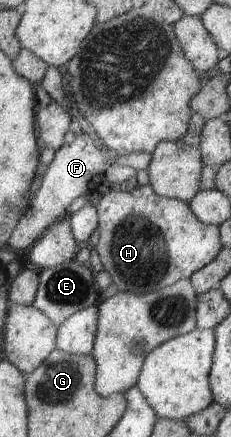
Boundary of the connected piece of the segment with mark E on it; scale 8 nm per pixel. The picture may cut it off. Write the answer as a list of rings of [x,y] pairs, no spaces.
[[[75,259],[43,268],[38,274],[38,288],[32,306],[41,310],[43,315],[55,327],[61,325],[67,317],[80,309],[92,306],[99,294],[99,289],[94,282],[94,273],[86,263],[79,265]]]

